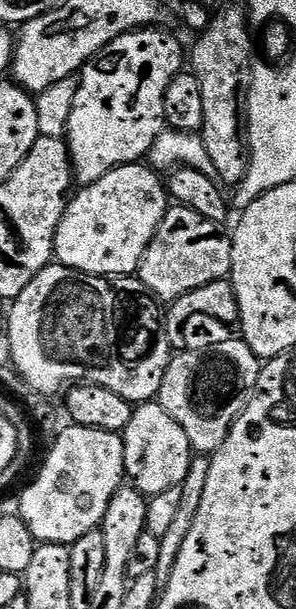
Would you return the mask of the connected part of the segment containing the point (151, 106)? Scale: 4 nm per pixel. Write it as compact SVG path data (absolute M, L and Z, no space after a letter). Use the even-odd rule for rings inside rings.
M143 28L122 34L96 52L96 56L89 58L81 69L72 116L68 116L68 128L64 135L66 147L70 149L72 178L79 187L96 184L96 180L121 166L141 163L154 147L154 141L167 129L165 89L183 69L184 50L182 54L181 44L172 35L158 29Z

